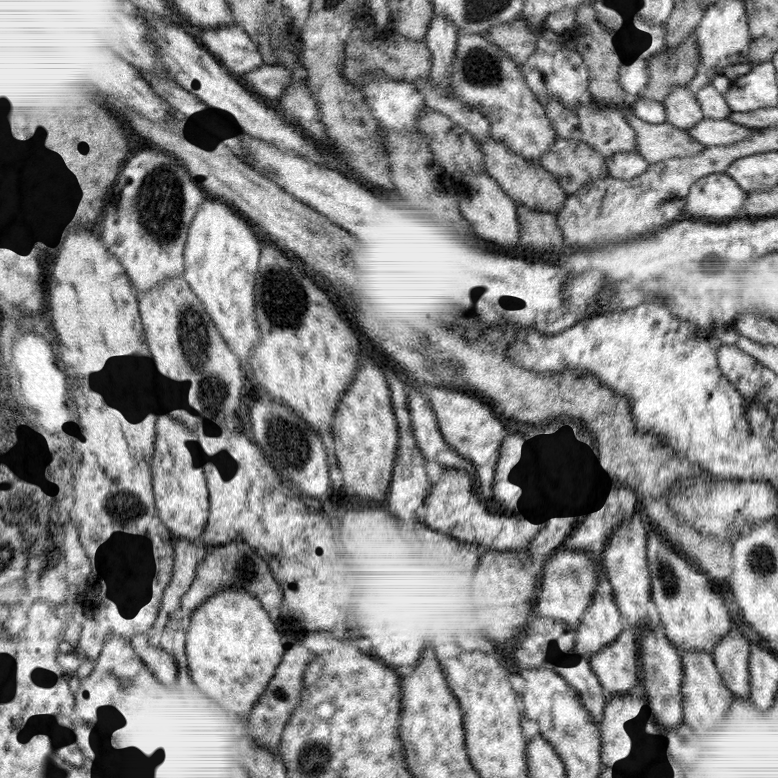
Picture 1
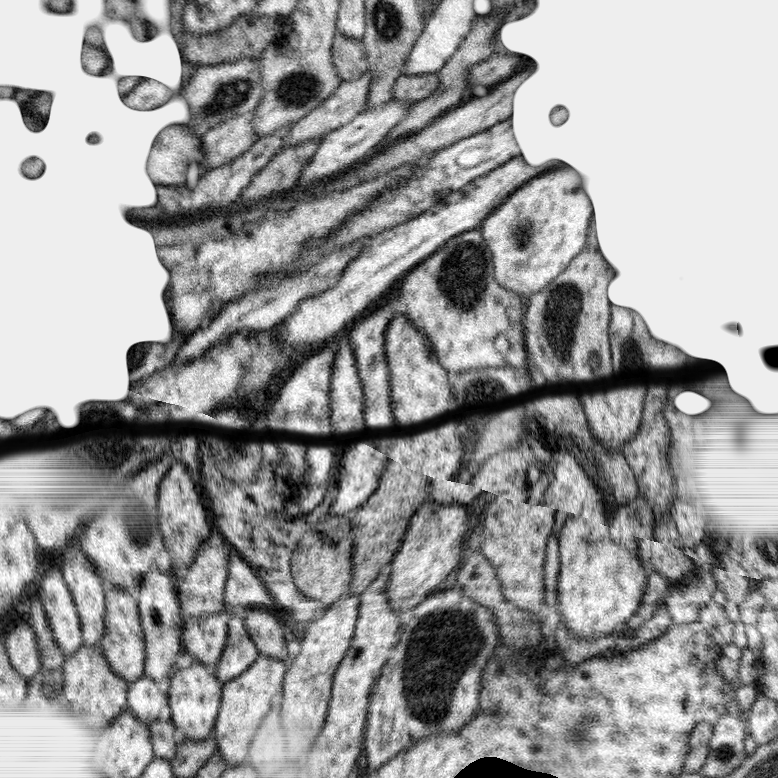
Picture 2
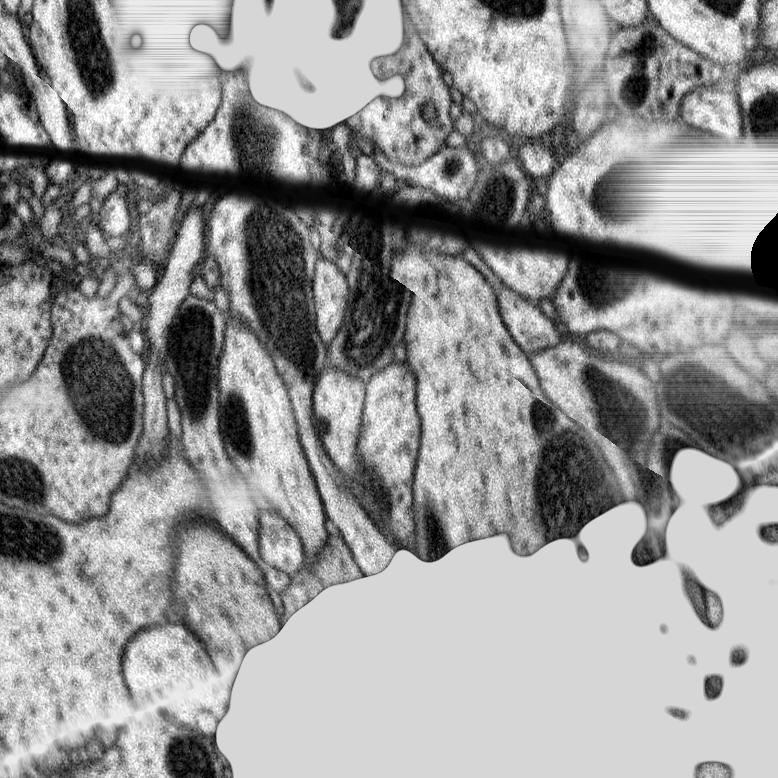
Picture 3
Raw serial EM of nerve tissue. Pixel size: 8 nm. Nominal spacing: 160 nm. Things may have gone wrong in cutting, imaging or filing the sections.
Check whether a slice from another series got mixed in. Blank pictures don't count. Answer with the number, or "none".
3

